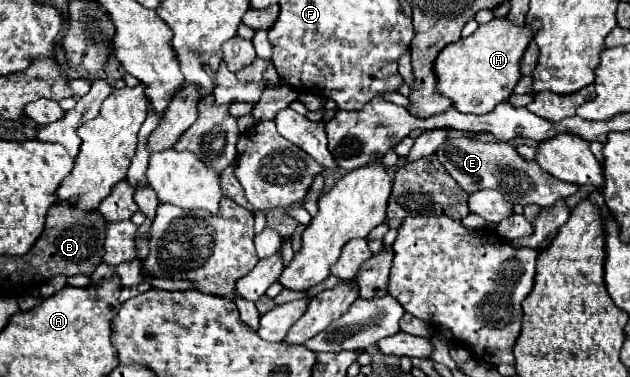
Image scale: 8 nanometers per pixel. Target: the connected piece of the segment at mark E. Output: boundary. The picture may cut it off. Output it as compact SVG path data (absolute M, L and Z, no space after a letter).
M448 137L436 151L438 161L446 167L446 171L456 179L456 183L466 189L468 193L480 191L480 189L498 189L504 197L510 197L510 201L528 205L536 203L540 207L550 207L558 199L570 197L578 191L578 185L558 181L556 177L550 177L542 169L538 169L536 161L522 159L514 145L510 143L482 143L470 137Z

